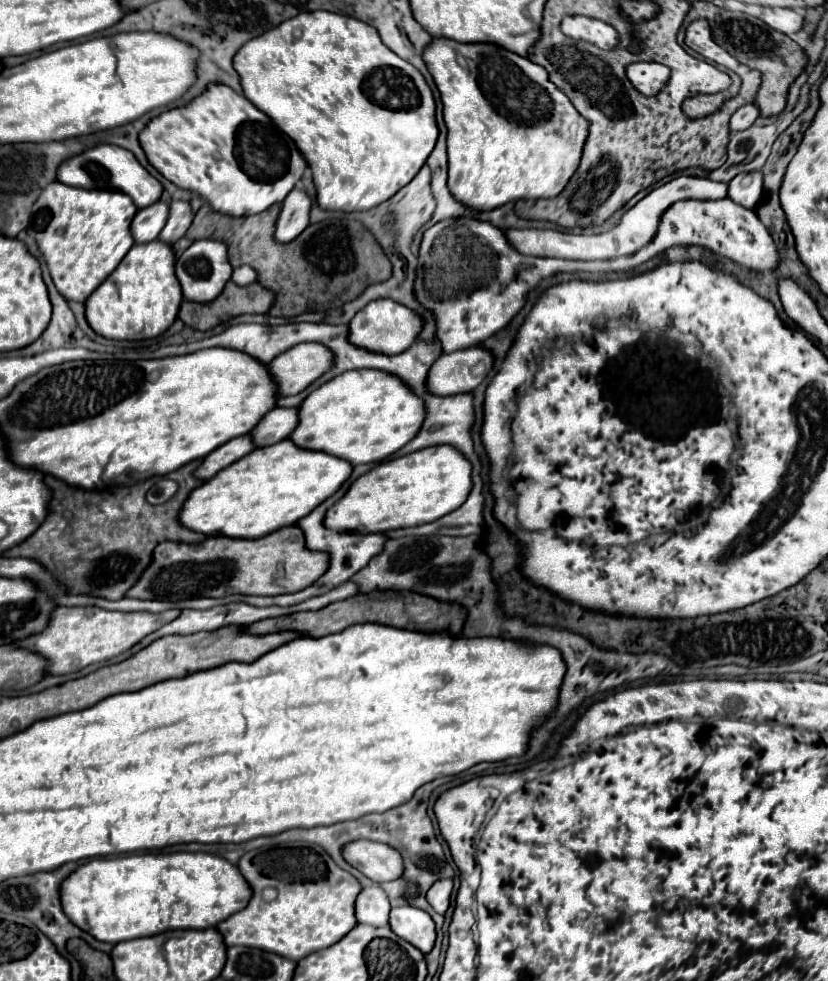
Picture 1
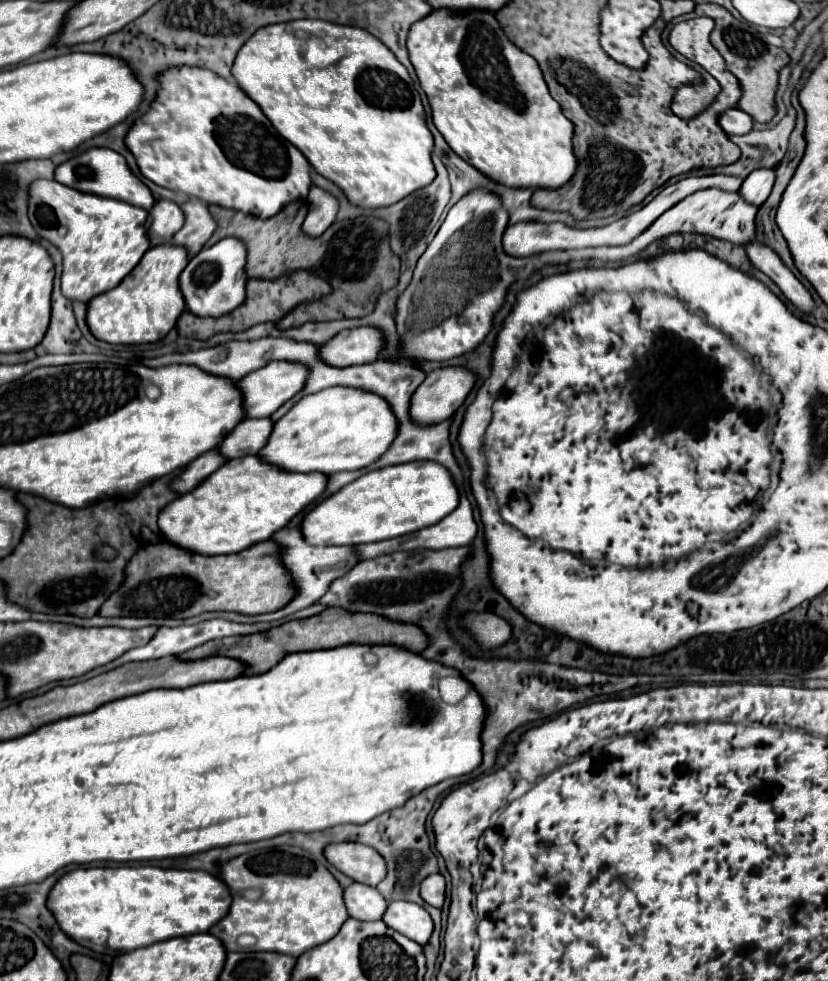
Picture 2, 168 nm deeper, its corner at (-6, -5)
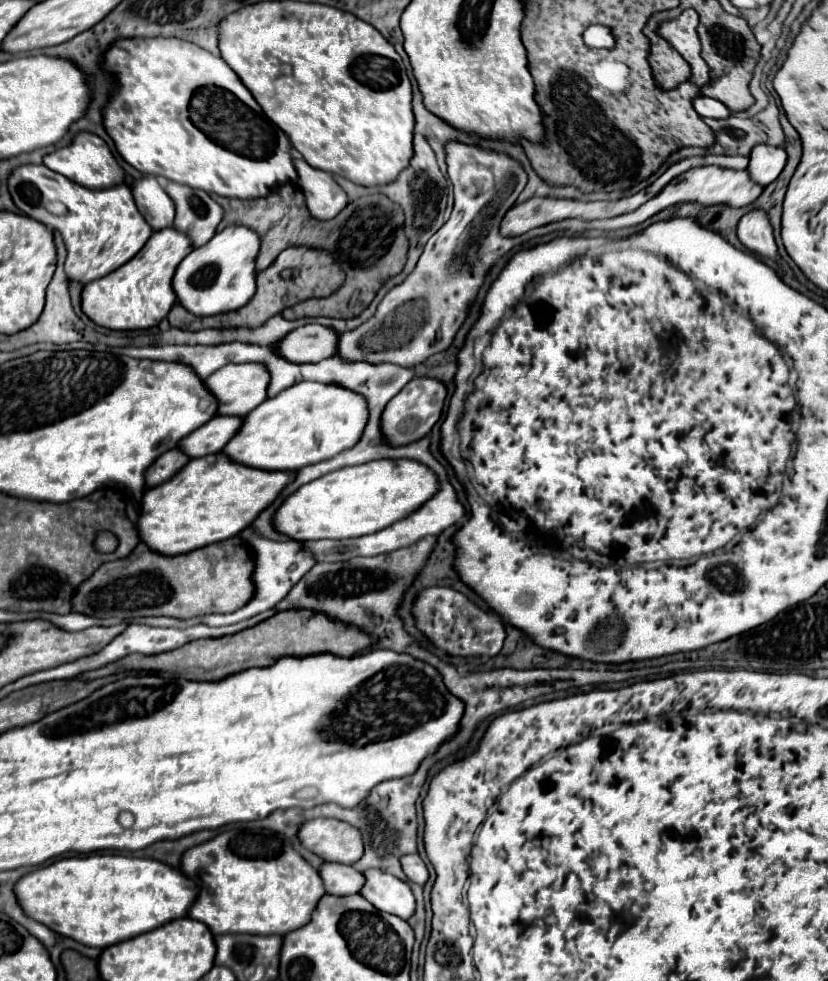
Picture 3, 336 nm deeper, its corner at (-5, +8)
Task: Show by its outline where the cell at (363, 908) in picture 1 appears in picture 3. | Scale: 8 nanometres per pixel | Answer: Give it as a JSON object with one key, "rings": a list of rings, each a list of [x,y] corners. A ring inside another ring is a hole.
{"rings":[[[324,863],[320,873],[330,895],[358,895],[366,885],[366,877],[362,877],[362,873],[350,865]]]}

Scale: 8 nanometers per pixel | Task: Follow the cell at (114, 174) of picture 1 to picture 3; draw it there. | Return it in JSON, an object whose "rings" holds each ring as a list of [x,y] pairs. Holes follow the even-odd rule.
{"rings":[[[78,133],[72,141],[72,145],[68,147],[62,147],[50,155],[44,157],[44,165],[84,187],[90,187],[90,189],[108,189],[108,187],[116,187],[116,185],[122,185],[124,183],[124,169],[122,165],[116,161],[116,157],[112,155],[112,151],[108,149],[106,141],[100,139],[98,135],[94,133]]]}

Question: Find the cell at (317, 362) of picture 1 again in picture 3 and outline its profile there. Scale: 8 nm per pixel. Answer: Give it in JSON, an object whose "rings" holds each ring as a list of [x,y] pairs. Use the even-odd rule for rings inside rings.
{"rings":[[[232,363],[206,379],[206,387],[218,397],[218,415],[248,415],[262,401],[270,385],[270,373],[262,363]]]}

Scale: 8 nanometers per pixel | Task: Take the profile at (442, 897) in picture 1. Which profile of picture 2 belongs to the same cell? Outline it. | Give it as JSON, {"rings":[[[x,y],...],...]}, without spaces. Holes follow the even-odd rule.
{"rings":[[[431,874],[427,878],[423,878],[423,886],[421,886],[421,894],[423,900],[435,908],[443,906],[445,900],[445,880],[441,874]]]}

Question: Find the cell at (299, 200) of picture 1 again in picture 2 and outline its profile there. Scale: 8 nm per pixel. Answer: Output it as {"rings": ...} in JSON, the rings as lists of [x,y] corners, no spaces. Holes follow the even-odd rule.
{"rings":[[[311,186],[307,200],[309,200],[309,214],[303,222],[303,232],[309,236],[319,236],[335,222],[339,212],[339,200],[317,186]]]}

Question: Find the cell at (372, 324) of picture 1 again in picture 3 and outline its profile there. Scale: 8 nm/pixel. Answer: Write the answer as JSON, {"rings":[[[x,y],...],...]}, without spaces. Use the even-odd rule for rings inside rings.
{"rings":[[[304,325],[276,343],[294,363],[318,363],[338,351],[338,331],[324,325]]]}

